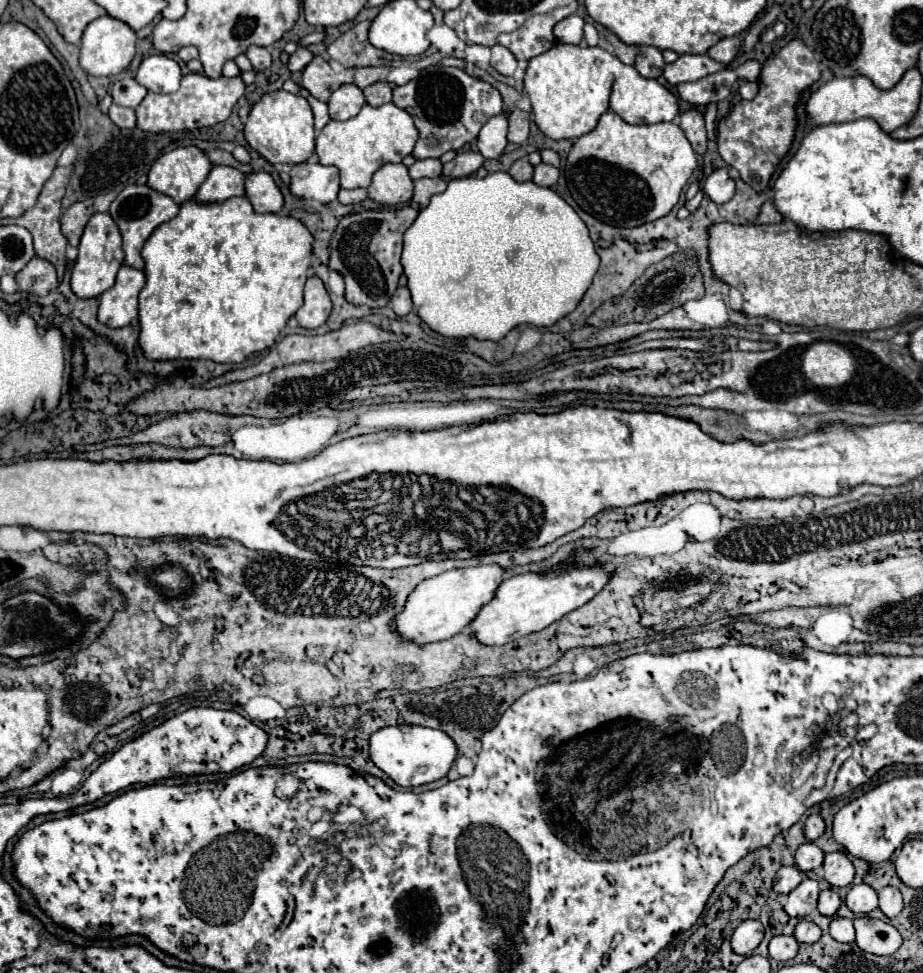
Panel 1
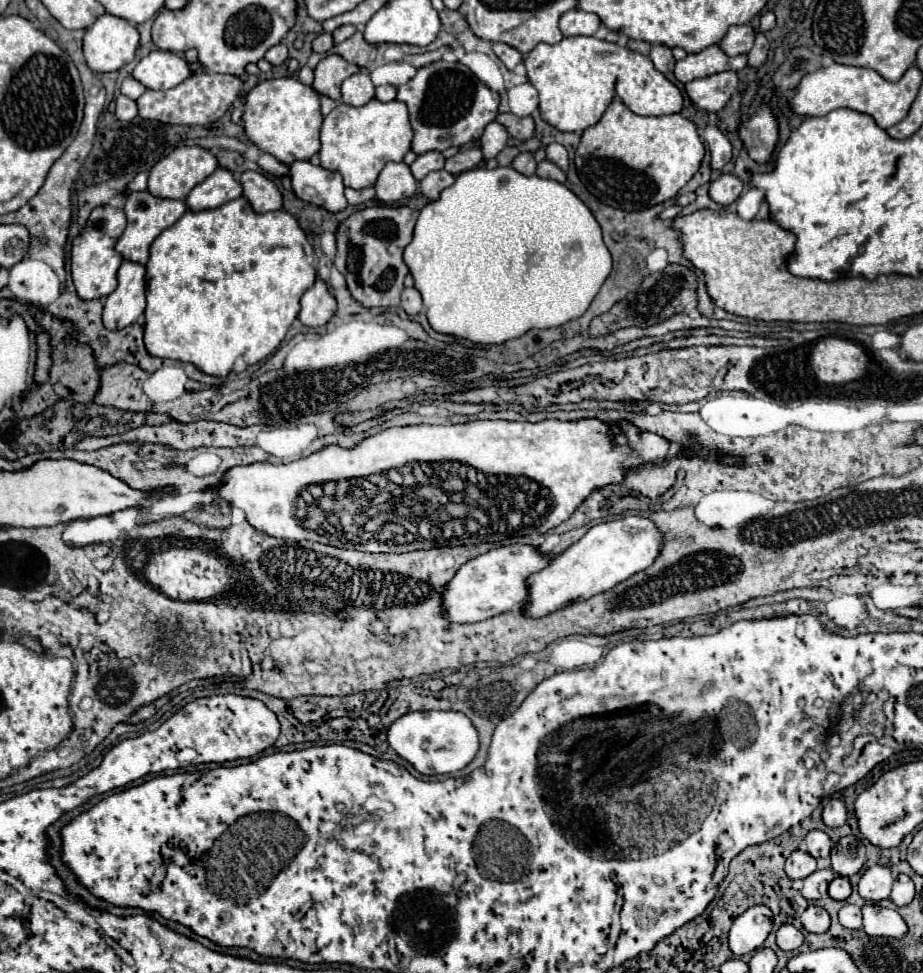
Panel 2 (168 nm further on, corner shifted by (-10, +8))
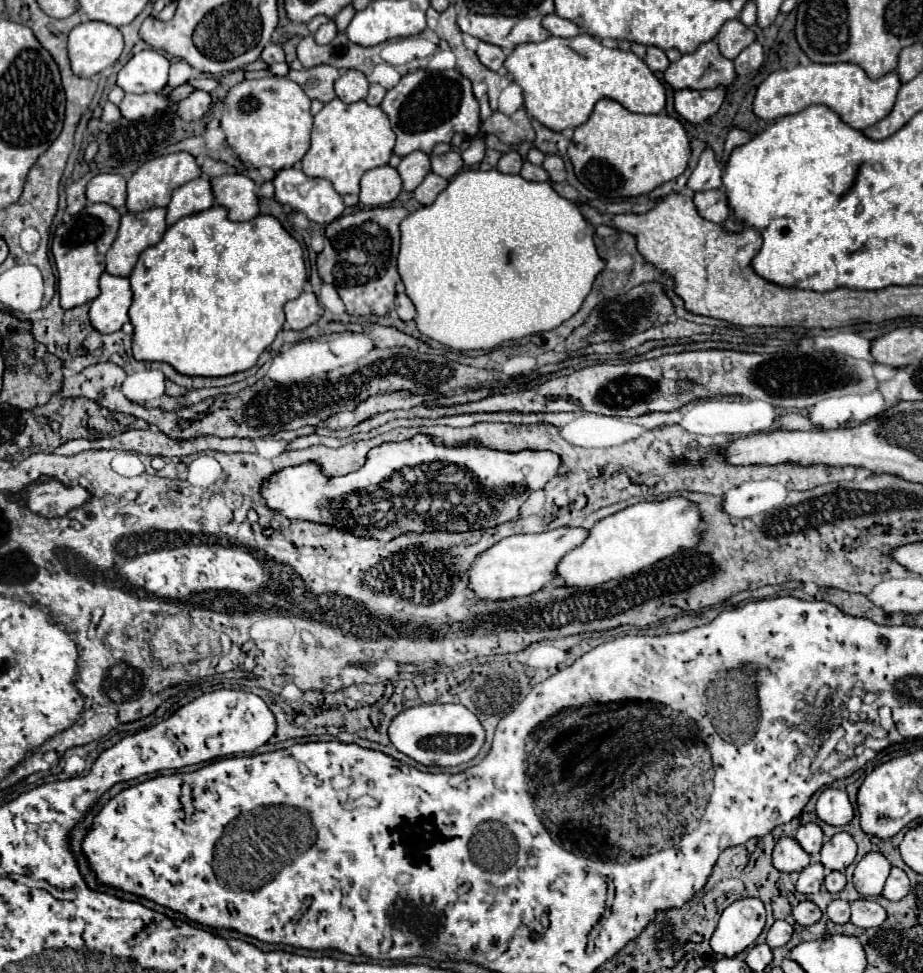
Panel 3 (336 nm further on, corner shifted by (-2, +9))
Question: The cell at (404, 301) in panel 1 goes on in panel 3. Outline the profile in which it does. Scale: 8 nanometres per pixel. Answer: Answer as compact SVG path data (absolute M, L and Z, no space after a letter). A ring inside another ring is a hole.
M406 294L396 296L396 312L398 312L400 320L404 320L404 322L408 322L408 320L412 320L416 316L416 308L414 308L412 300Z

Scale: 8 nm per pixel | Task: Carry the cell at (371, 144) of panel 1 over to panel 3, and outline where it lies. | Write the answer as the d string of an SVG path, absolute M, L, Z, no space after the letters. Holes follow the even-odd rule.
M334 98L314 116L312 146L302 158L302 170L312 178L328 178L340 196L358 194L362 174L388 164L394 142L396 134L390 128L390 118L380 106L370 106L364 100L346 104Z

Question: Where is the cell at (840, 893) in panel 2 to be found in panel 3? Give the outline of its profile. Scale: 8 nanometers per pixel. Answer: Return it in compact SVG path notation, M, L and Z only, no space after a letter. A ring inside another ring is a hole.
M828 872L826 874L826 880L824 880L824 886L830 894L838 894L840 890L844 890L846 886L846 878L842 872Z

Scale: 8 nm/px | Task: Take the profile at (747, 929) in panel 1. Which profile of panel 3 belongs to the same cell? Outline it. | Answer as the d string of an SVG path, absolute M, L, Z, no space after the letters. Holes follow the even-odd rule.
M740 898L722 912L710 946L722 956L736 956L754 944L764 930L764 922L764 904L758 898Z

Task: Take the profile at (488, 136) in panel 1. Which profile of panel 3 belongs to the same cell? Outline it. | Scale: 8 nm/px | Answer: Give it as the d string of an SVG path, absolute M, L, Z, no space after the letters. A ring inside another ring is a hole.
M476 134L470 138L470 148L462 152L462 160L464 164L470 168L470 166L476 166L484 160L486 156L486 140L484 140L484 134Z

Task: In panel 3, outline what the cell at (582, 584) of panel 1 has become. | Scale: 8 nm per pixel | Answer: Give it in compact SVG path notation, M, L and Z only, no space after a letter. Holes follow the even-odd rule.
M678 496L664 502L640 502L596 522L586 540L558 562L556 574L560 580L564 580L562 586L596 588L614 578L636 574L680 548L698 544L698 540L700 516L694 502Z

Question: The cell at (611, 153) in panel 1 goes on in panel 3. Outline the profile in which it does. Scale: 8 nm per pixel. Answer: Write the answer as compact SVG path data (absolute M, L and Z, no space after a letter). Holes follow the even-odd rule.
M610 98L596 102L588 122L574 130L568 146L578 180L602 198L636 198L678 178L692 154L686 130L668 114L634 114Z

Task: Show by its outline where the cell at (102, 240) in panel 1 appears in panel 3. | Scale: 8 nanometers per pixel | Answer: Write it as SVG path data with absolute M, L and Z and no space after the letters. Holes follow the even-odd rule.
M86 204L68 224L62 224L52 240L52 254L58 268L60 306L74 308L92 302L98 294L98 280L106 268L106 252L110 250L120 228L120 212L108 204Z

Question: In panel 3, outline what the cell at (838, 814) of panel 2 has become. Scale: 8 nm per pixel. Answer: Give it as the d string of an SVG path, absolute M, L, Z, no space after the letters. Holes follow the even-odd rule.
M826 788L816 802L816 814L822 822L832 826L844 826L852 820L854 810L848 800L848 794L844 790Z

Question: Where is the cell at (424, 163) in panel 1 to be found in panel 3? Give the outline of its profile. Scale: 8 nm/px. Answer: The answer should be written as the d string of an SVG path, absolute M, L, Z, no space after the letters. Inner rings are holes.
M412 152L402 158L398 172L402 176L404 190L414 190L430 172L430 156L426 152Z

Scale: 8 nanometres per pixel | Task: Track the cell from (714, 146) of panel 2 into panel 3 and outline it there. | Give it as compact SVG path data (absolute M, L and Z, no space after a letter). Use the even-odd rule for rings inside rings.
M708 146L702 152L700 162L688 180L688 188L696 192L696 190L710 190L710 188L720 188L720 186L722 186L720 166L716 166L714 150Z

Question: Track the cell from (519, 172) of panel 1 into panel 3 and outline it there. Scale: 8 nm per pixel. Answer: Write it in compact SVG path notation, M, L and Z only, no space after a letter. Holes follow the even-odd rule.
M512 150L512 152L508 152L508 154L504 154L500 158L496 168L500 172L504 172L504 174L520 174L520 170L522 170L522 156Z

